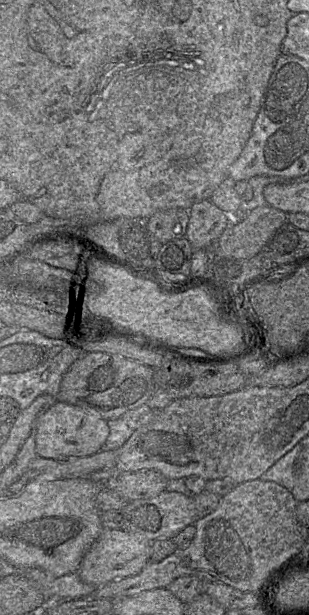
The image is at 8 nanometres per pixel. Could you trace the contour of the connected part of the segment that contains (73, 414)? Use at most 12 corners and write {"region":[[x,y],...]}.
{"region":[[56,401],[39,419],[37,456],[57,461],[101,451],[105,419]]}

